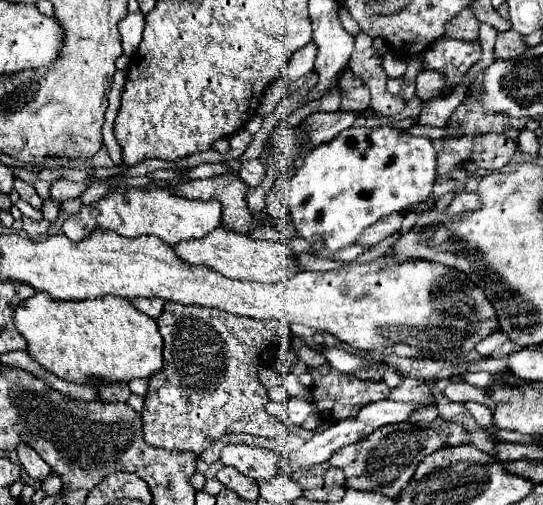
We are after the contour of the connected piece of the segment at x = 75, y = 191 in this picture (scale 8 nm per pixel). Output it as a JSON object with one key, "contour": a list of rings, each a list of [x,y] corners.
{"contour":[[[67,179],[58,180],[52,185],[50,189],[50,197],[58,203],[62,203],[64,199],[75,199],[78,198],[82,191],[86,189],[84,183],[72,183]]]}

